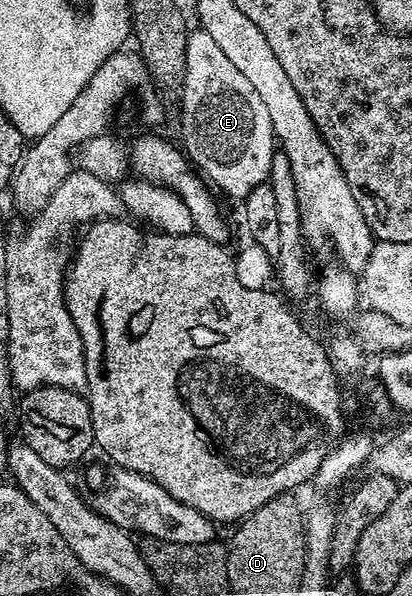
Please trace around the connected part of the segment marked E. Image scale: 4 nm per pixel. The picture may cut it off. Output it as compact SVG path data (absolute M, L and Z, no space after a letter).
M203 30L193 31L188 38L183 92L184 97L180 100L180 132L184 135L182 148L188 159L216 188L218 186L237 198L248 196L254 186L269 179L272 156L278 151L278 137L272 130L270 110L266 110L266 102L262 102L258 90L250 86L246 74L236 69L218 42L214 42L214 38Z

